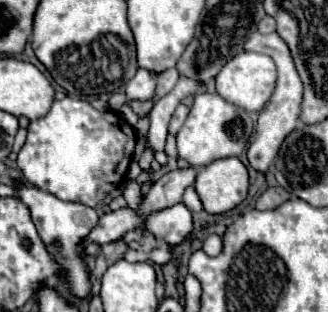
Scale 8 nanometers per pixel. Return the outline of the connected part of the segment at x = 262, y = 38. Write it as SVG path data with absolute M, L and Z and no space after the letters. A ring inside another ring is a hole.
M274 31L274 33L254 33L254 37L250 37L250 41L246 43L246 51L258 51L258 53L266 53L274 59L276 67L278 67L278 81L276 81L276 89L268 101L268 105L260 111L260 117L256 121L256 139L250 143L248 147L248 159L250 165L258 171L266 171L270 167L270 163L274 161L282 141L286 139L286 135L290 135L298 123L298 115L300 115L300 103L302 103L302 81L300 75L294 67L294 59L290 55L288 45L284 43L284 39Z

